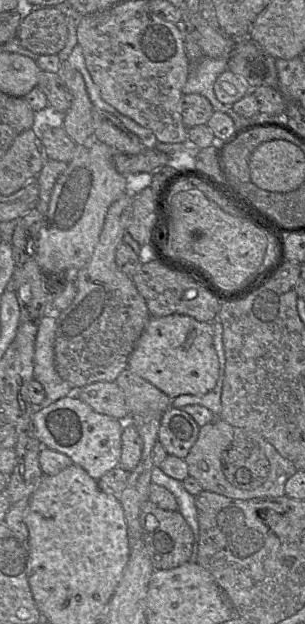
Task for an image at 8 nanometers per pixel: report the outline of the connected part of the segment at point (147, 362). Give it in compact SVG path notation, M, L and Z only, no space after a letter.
M180 314L151 317L129 357L127 368L172 400L180 395L208 393L215 387L219 377L212 322L199 322Z

